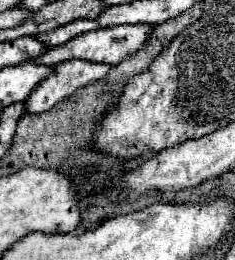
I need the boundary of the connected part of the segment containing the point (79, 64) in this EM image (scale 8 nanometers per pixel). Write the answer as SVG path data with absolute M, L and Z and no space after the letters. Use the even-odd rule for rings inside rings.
M63 61L61 65L55 65L53 75L41 81L25 101L27 113L49 111L55 103L73 95L77 89L105 79L109 67L111 65L97 65L91 61Z

